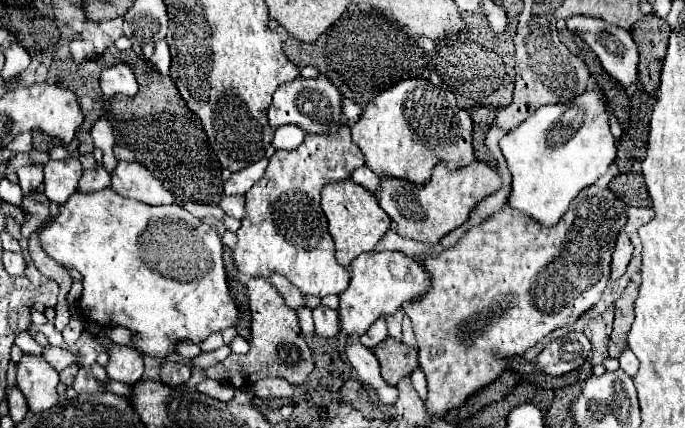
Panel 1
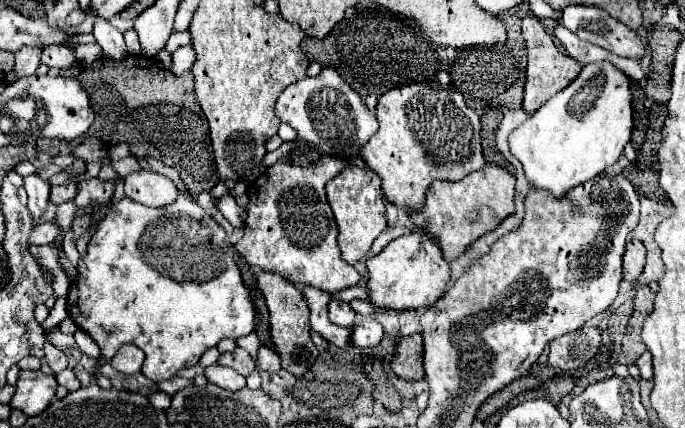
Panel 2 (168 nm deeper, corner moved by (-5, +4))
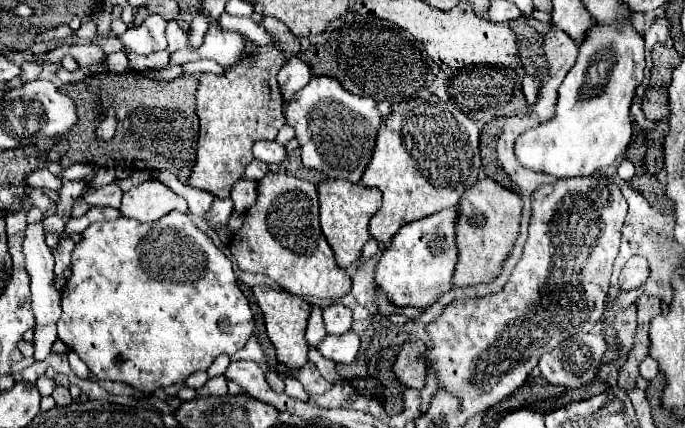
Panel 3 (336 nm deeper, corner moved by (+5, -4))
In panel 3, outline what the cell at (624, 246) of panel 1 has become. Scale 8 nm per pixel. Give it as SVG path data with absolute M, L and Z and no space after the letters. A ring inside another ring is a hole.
M634 256L626 262L626 266L620 272L620 288L622 290L636 290L640 288L650 276L648 262L642 256Z

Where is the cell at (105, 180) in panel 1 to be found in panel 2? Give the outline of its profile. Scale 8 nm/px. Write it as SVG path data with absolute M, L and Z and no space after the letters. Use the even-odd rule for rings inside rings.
M86 178L78 182L78 192L74 204L80 208L90 208L94 202L108 202L114 194L114 184L102 178Z

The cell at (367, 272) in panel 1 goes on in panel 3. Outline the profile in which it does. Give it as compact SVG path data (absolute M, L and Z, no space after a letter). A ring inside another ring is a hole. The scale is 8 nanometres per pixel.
M458 206L446 208L422 220L416 220L396 232L390 246L380 256L376 268L376 284L396 306L428 308L452 288L452 274L458 262L456 250L456 218Z

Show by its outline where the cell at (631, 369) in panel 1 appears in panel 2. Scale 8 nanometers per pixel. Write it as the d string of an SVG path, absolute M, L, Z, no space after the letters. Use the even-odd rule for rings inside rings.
M648 350L636 360L636 368L640 370L640 380L650 380L652 378L652 356Z

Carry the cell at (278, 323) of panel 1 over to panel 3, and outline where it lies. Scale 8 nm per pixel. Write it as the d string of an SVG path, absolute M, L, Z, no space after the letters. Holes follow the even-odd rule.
M254 286L254 296L258 300L260 310L264 312L264 320L266 320L266 332L272 340L272 344L276 346L276 356L282 364L286 364L288 368L302 368L308 362L308 342L304 338L304 330L306 330L306 320L310 316L310 304L300 298L300 296L292 296L286 290L272 290L268 286Z

